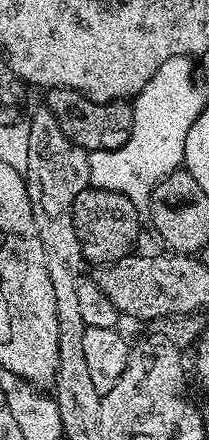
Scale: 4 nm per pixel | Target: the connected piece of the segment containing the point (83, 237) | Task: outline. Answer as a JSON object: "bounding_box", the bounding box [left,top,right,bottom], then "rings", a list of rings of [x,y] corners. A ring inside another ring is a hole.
{"bounding_box":[74,186,142,265],"rings":[[[88,186],[78,197],[74,197],[74,233],[78,233],[78,245],[82,245],[82,253],[89,264],[107,265],[116,263],[120,259],[133,254],[132,247],[141,242],[142,222],[140,223],[141,212],[122,193],[110,193],[106,189],[98,189],[94,186]]]}

